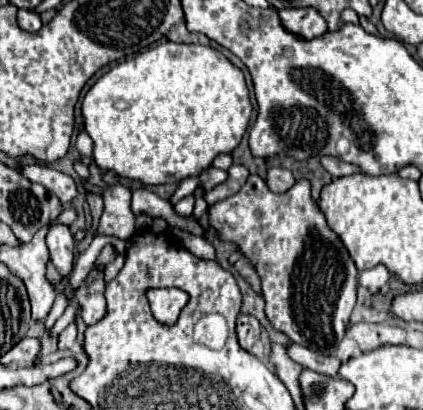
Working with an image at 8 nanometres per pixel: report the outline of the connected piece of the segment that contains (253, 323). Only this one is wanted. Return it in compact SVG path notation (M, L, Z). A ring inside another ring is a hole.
M240 315L236 323L236 333L238 333L238 343L242 349L250 351L256 339L260 337L260 323L252 315Z

